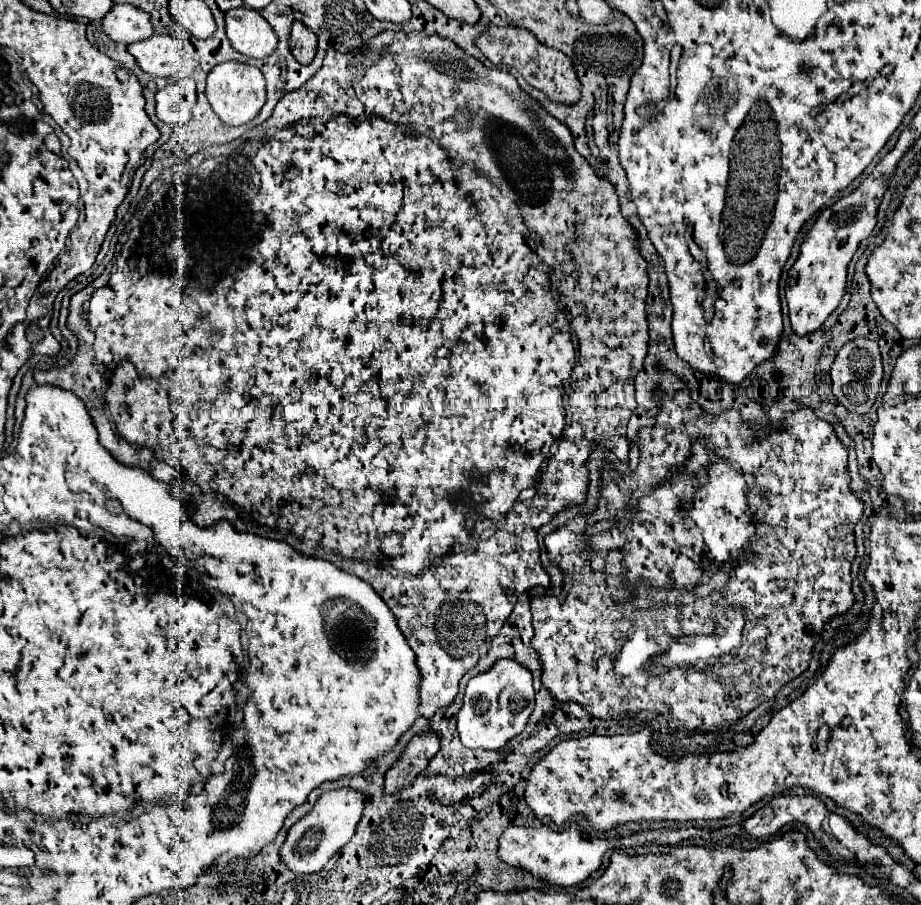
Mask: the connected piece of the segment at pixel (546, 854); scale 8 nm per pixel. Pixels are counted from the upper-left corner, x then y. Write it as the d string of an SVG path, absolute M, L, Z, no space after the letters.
M509 825L499 837L499 859L529 871L547 885L573 887L585 881L593 871L599 869L601 857L619 845L619 839L585 839L577 827L569 827L563 833L551 831L547 825L541 827L515 827Z

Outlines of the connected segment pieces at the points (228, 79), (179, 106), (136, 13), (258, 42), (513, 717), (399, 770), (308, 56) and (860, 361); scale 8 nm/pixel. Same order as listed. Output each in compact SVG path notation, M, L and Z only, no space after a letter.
M237 61L219 63L207 75L205 95L209 99L211 109L217 113L217 117L225 125L233 125L233 127L245 125L245 123L253 121L259 115L261 107L265 105L265 79L263 79L263 73L257 67L237 63Z
M179 79L169 83L155 95L157 117L167 125L183 125L191 119L191 109L195 105L195 81Z
M127 3L113 5L113 9L109 11L109 15L105 15L101 25L111 41L125 45L149 39L153 35L149 15Z
M247 7L231 9L225 15L225 25L233 49L247 57L263 59L277 49L277 35L259 11Z
M511 659L497 661L489 671L473 677L467 683L463 707L457 715L457 731L461 743L467 749L501 749L503 745L507 745L509 739L513 739L525 729L527 719L535 707L533 695L533 677L525 667Z
M425 733L409 741L399 761L385 773L385 793L397 793L407 789L415 777L429 765L431 757L439 751L439 737Z
M293 23L291 29L291 53L301 65L309 65L317 53L317 35L303 23Z
M855 337L853 341L845 343L831 367L831 379L833 379L833 395L837 401L853 413L867 413L877 397L879 383L883 377L883 367L881 367L881 355L879 355L879 345L871 339L865 337Z

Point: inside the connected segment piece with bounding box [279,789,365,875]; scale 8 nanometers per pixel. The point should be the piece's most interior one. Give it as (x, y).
(310, 843)

